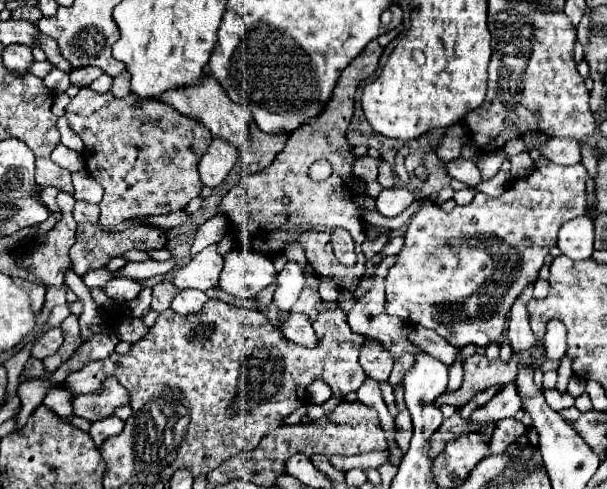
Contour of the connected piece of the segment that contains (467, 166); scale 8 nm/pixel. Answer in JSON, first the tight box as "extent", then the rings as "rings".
{"extent":[443,159,483,187],"rings":[[[457,159],[457,161],[451,161],[449,165],[443,165],[445,171],[449,173],[449,177],[453,179],[459,179],[463,183],[467,183],[469,187],[477,187],[479,183],[483,183],[481,179],[481,171],[477,169],[477,165],[469,159]]]}

